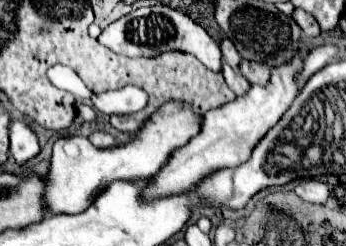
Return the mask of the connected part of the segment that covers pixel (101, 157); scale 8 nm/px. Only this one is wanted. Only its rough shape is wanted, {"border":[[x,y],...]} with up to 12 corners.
{"border":[[165,103],[131,143],[53,145],[45,213],[81,213],[107,185],[155,175],[199,133]]}

